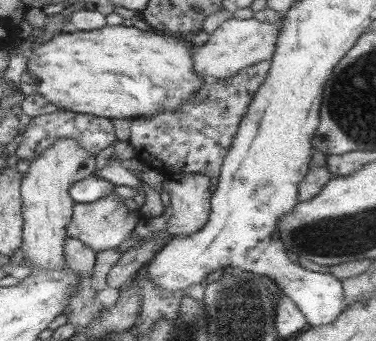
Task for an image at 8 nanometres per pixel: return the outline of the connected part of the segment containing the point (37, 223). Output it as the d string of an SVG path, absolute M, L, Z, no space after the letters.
M60 139L54 147L46 150L33 162L26 173L23 185L24 216L26 227L24 228L24 245L27 264L32 264L34 270L55 270L66 268L66 228L69 226L74 215L74 198L70 196L70 188L80 180L91 176L95 171L95 154L83 149L78 141Z

